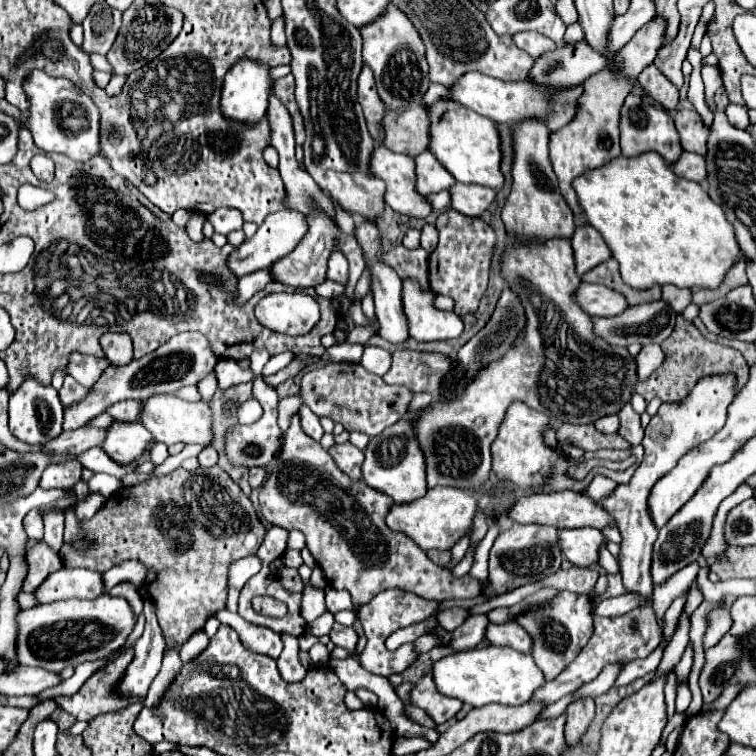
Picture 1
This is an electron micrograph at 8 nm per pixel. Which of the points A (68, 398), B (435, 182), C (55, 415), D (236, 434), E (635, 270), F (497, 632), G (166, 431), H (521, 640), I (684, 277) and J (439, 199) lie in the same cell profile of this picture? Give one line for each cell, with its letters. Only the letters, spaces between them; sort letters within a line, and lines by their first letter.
A
B
C
D
E I
F H
G
J

